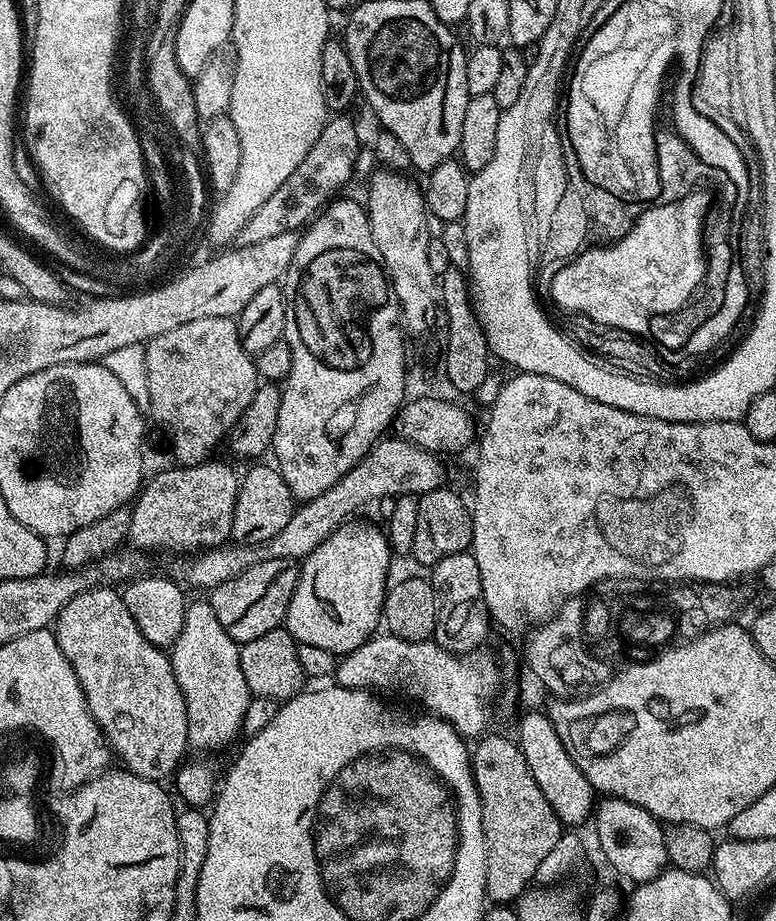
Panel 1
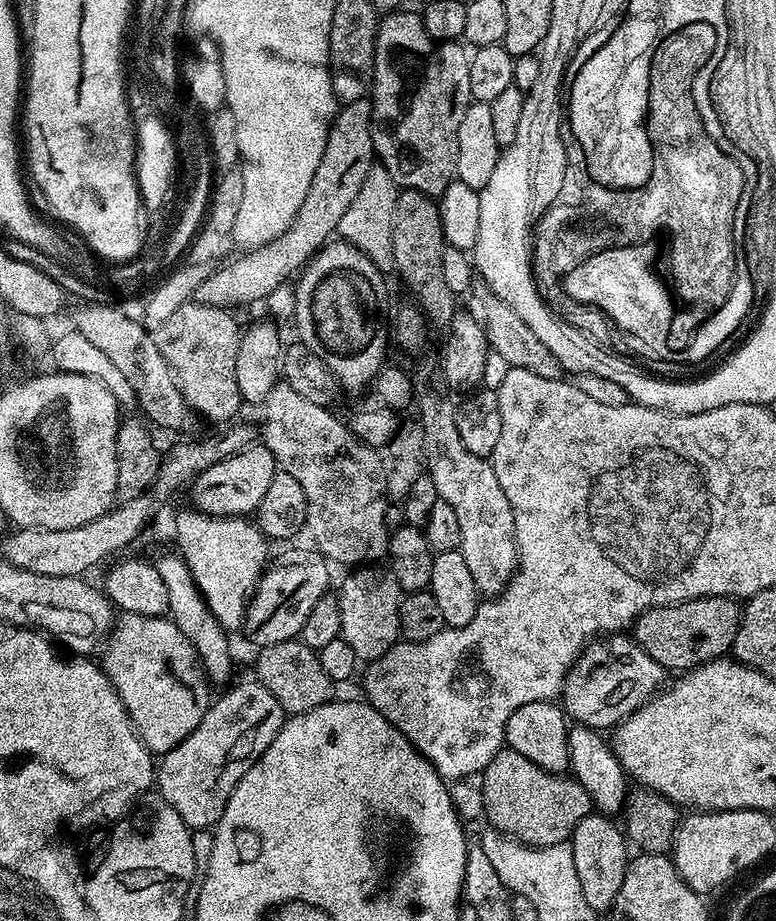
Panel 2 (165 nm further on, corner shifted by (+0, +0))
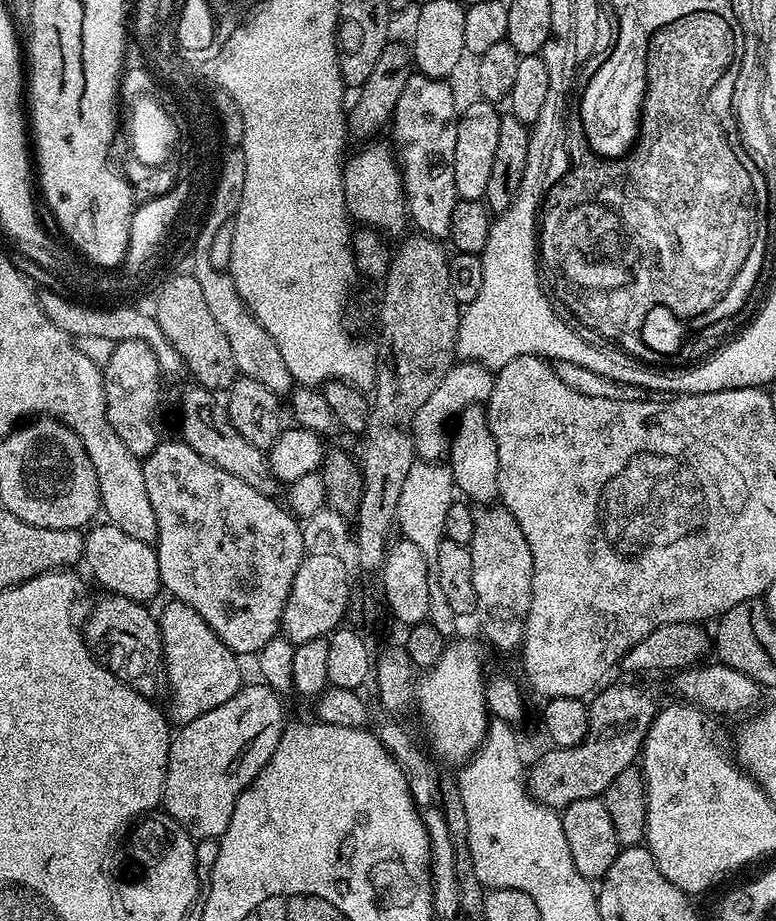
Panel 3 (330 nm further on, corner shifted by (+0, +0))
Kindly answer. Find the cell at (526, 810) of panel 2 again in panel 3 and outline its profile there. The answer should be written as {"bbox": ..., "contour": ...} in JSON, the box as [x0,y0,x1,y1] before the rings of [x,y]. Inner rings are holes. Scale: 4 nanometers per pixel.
{"bbox":[526,684,658,810],"contour":[[[612,684],[601,687],[599,691],[591,697],[588,704],[588,735],[585,736],[581,744],[576,744],[572,748],[549,747],[549,752],[544,752],[536,760],[536,765],[529,767],[526,772],[526,783],[536,801],[544,804],[548,808],[562,810],[570,802],[578,802],[578,798],[603,797],[604,791],[622,774],[622,770],[633,767],[637,763],[638,757],[644,746],[644,739],[648,733],[648,727],[652,724],[652,719],[656,717],[658,703],[652,697],[652,692],[648,688],[643,688],[640,684]]]}

